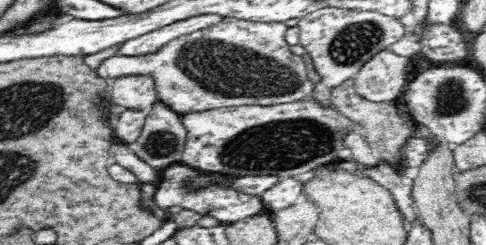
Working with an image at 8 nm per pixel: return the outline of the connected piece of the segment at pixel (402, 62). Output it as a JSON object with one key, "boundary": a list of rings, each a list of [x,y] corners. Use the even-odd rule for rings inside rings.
{"boundary":[[[384,49],[372,56],[354,77],[357,94],[374,103],[390,102],[406,88],[409,58]]]}

